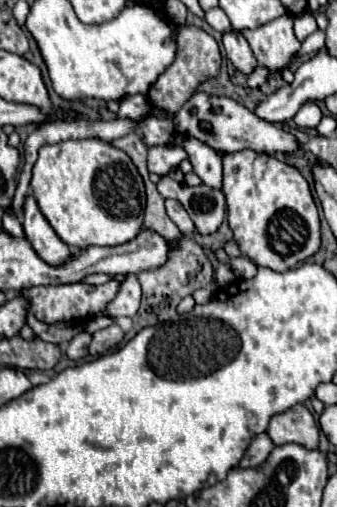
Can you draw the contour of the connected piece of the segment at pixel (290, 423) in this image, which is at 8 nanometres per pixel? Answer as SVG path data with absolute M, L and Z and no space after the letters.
M303 404L291 406L289 410L275 414L269 420L267 434L277 446L287 442L297 442L307 448L317 448L317 442L319 442L319 428L311 412Z

